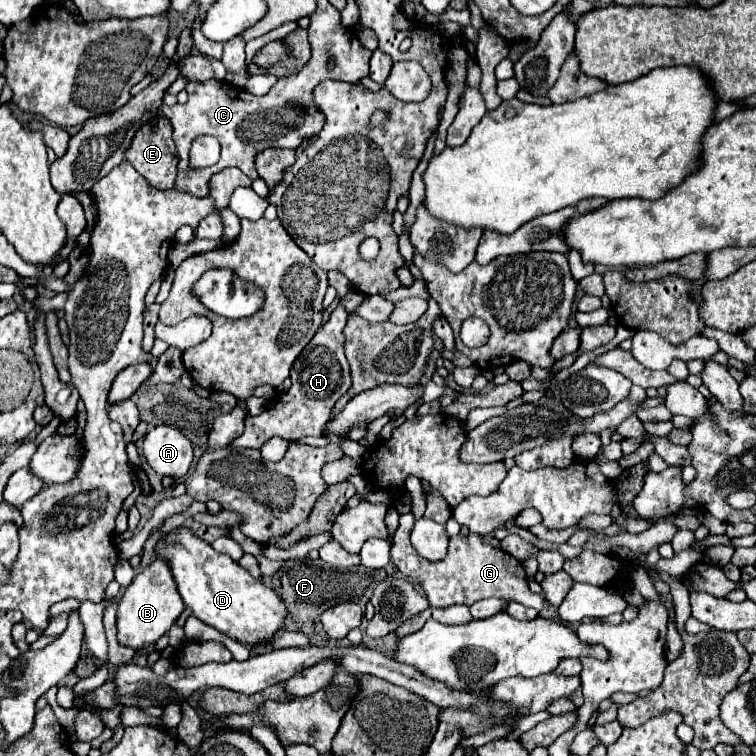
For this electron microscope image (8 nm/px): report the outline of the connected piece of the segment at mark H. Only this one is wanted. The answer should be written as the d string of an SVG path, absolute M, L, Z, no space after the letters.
M338 305L330 319L316 331L312 341L304 347L300 357L292 365L292 387L286 395L276 395L268 401L266 409L258 417L246 417L246 429L240 437L236 437L230 447L258 449L270 437L280 435L284 439L300 439L300 437L320 437L326 421L330 421L330 411L334 403L350 389L350 369L344 357L344 325L348 321L348 313L342 305Z

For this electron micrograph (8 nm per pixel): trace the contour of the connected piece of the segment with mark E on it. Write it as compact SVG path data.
M160 115L136 133L126 161L156 189L172 189L176 179L176 153L170 123Z

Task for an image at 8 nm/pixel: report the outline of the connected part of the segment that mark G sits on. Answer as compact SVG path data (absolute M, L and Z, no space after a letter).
M412 513L402 515L400 525L394 533L394 545L390 549L390 557L402 575L406 575L412 581L416 581L418 585L422 585L426 599L430 601L432 607L448 607L454 603L462 603L462 605L470 607L472 603L476 603L480 599L498 597L508 603L518 601L526 607L534 607L538 612L543 608L545 598L528 589L524 565L518 559L514 559L512 555L508 555L506 551L486 545L480 535L468 535L468 537L456 535L450 539L448 555L442 561L432 563L432 561L426 561L424 557L420 557L412 549L410 535L408 535L412 525L414 525L414 515Z

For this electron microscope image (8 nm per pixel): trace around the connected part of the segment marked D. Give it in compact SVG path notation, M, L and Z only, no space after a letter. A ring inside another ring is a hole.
M178 527L164 535L156 545L158 557L166 559L172 567L178 591L192 609L194 617L232 637L238 643L256 647L274 639L288 617L288 607L270 587L254 579L244 567L234 563L228 555L216 553L208 543L194 537L192 531Z

